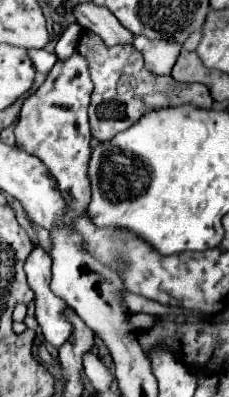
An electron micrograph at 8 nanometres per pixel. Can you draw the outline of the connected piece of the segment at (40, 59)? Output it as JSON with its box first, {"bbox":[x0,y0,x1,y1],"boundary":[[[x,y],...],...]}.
{"bbox":[27,50,57,74],"boundary":[[[27,50],[27,56],[29,56],[33,68],[43,74],[47,74],[49,68],[53,68],[53,64],[57,62],[57,56],[47,50]]]}

